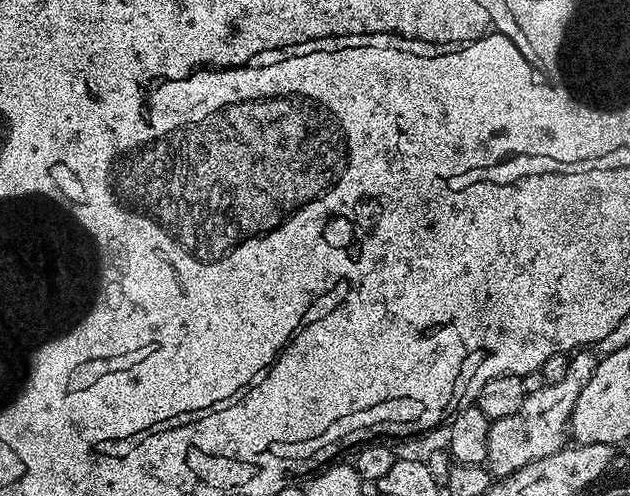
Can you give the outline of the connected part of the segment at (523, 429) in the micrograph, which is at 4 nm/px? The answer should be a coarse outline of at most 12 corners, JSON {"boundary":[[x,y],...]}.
{"boundary":[[579,349],[561,381],[527,395],[489,429],[488,466],[512,475],[557,453],[595,375]]}

